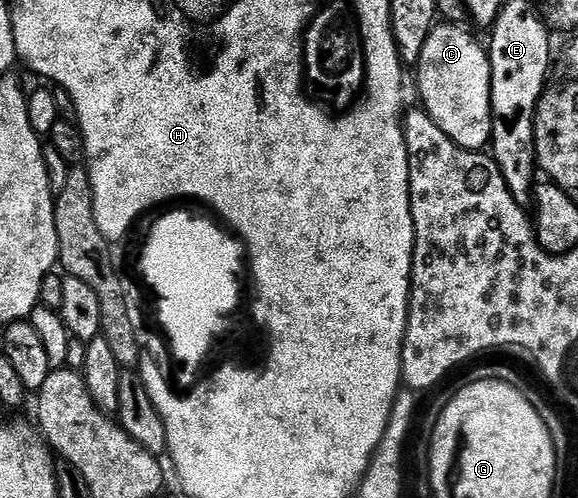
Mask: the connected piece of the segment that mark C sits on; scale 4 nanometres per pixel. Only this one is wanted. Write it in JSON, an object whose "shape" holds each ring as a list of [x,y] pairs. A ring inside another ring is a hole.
{"shape":[[[450,22],[433,26],[430,37],[422,47],[419,61],[414,65],[416,85],[425,109],[432,121],[446,133],[454,144],[470,151],[483,150],[492,138],[492,61],[487,48],[484,48],[470,35],[465,26]]]}

